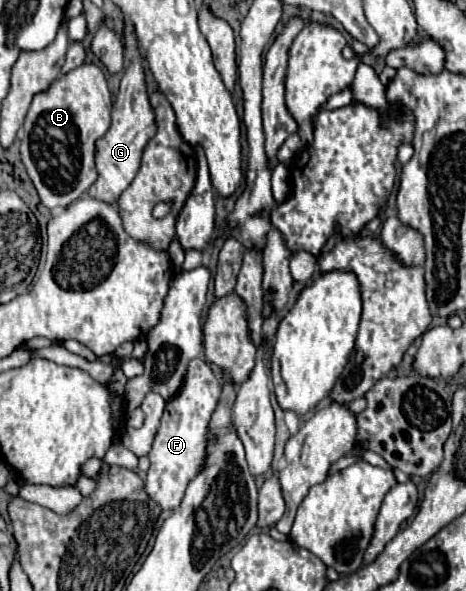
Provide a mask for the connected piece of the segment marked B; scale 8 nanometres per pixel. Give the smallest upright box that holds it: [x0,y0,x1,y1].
[21,64,111,210]

